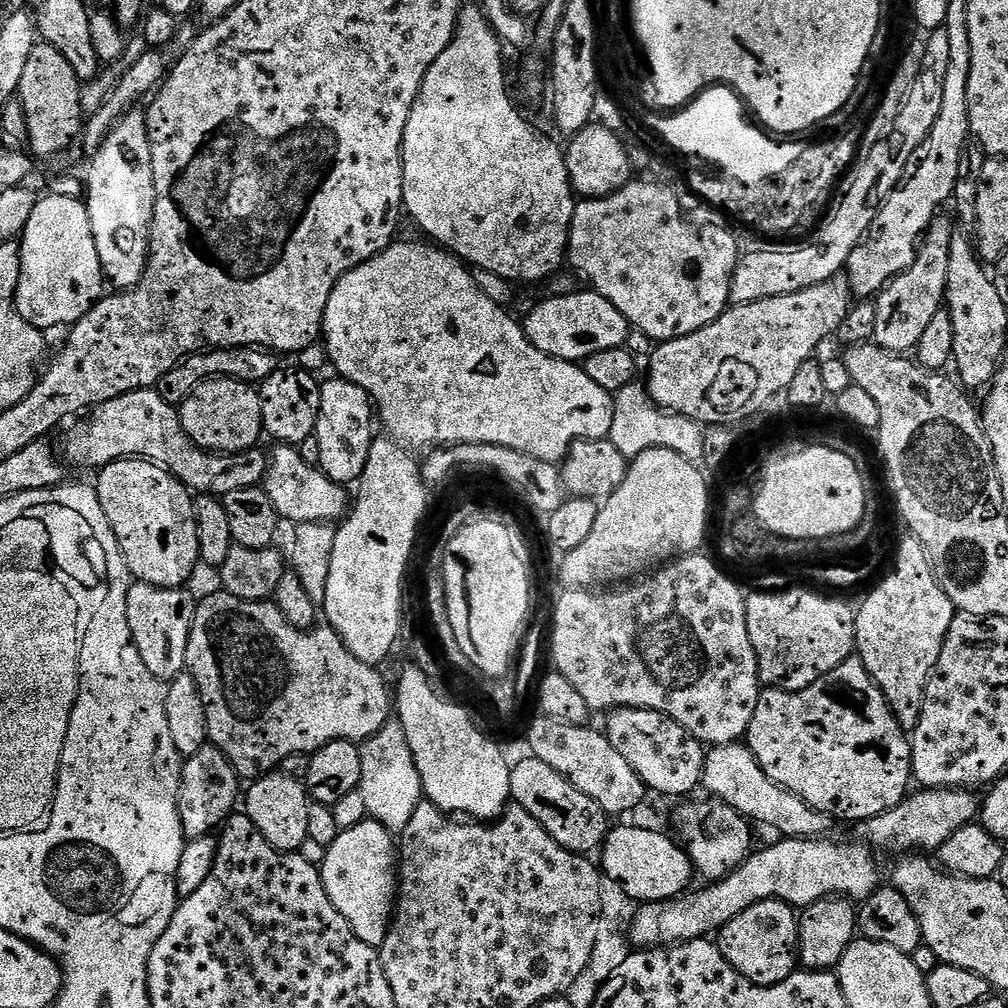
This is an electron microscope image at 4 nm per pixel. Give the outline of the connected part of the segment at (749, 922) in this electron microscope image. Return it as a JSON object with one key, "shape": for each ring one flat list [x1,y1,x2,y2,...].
{"shape":[[763,900,761,904,750,906,750,910,742,910,738,918,731,920,718,933,720,953,726,962,730,962,738,974,763,988,782,982,797,971,799,942,797,909,780,900]]}

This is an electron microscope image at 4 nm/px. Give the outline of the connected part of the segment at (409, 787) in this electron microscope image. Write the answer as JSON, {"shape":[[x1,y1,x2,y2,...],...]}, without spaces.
{"shape":[[399,722,388,723,381,732,363,741,360,757,362,778,358,790,366,802,369,817,377,820,388,832,404,832,406,822,410,822,414,810,422,803,424,796,418,766,414,762,414,754,410,754,410,742,406,738,404,727]]}

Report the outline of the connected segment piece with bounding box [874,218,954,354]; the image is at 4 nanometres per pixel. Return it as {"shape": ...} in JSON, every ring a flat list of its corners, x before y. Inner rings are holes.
{"shape":[[943,218,932,221,926,239,916,255,916,261,875,297,878,326,874,342,888,352,908,354,915,349,934,316,945,307,947,274,950,271,951,238,954,228]]}

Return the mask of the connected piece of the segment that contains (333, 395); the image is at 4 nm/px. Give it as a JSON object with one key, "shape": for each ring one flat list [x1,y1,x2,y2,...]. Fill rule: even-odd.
{"shape":[[331,378,324,380,320,385,322,402,320,403,320,417,314,439,318,442,318,454,320,455,319,469,325,472,335,484,352,486,359,481,366,470,366,462,370,458,374,431,372,432,372,416,374,420,374,405,372,399,362,390,362,386,354,386,354,382]]}

